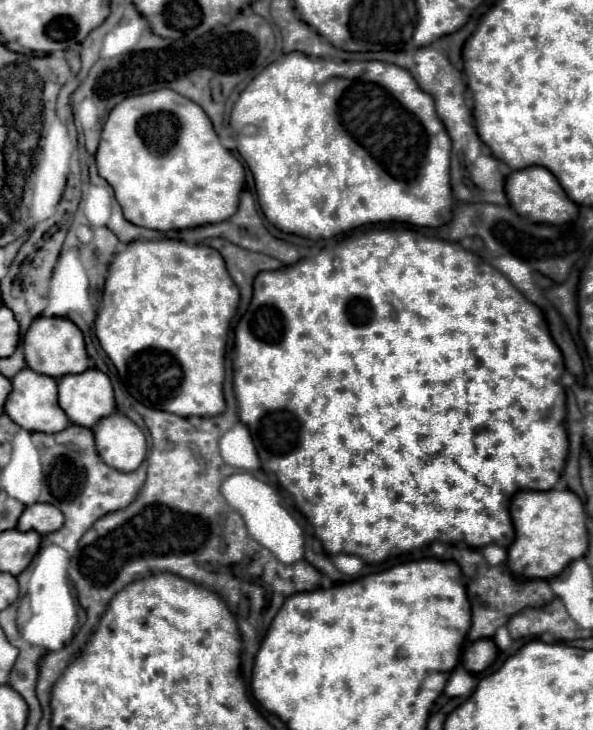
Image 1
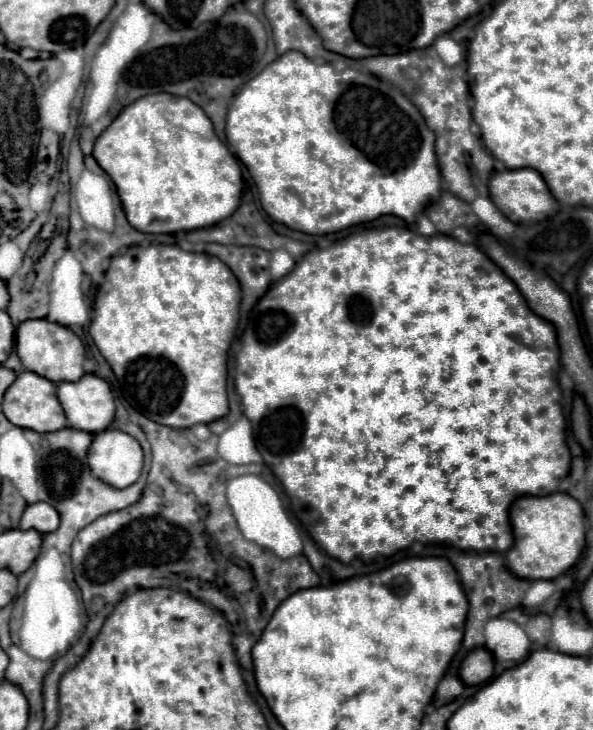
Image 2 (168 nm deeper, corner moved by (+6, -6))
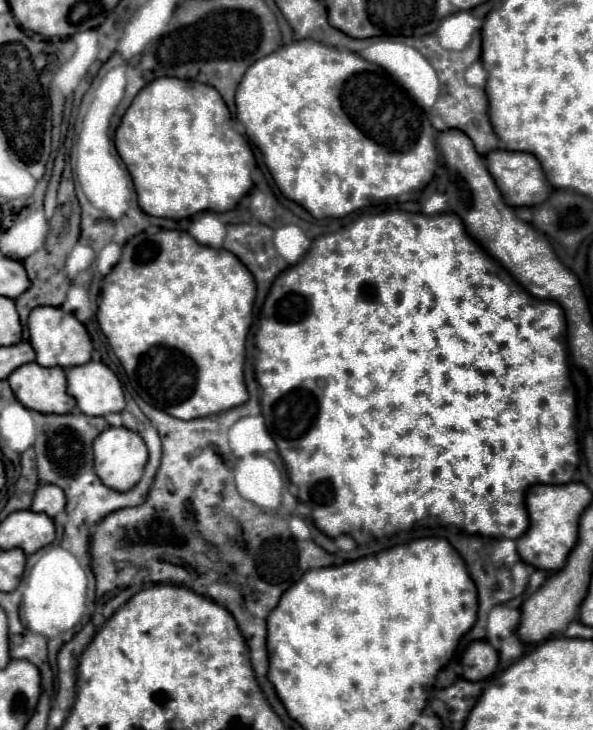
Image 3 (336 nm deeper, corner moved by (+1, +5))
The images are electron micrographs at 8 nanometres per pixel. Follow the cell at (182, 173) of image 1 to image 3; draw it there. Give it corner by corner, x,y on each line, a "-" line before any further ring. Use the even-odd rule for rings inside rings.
158,77
148,83
122,117
114,143
118,155
132,175
140,207
154,217
184,219
200,211
224,213
234,209
252,187
252,167
256,159
250,143
234,129
232,115
222,95
214,87
198,81

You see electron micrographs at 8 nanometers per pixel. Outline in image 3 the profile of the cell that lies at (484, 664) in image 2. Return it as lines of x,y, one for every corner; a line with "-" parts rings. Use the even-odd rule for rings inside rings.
474,641
462,657
462,677
466,681
484,681
498,667
498,651
486,641

